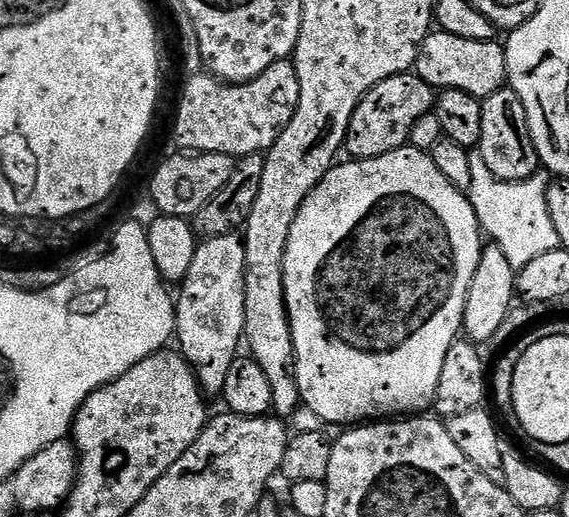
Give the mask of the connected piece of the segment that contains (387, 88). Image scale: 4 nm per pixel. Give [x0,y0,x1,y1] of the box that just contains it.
[345,74,435,160]

